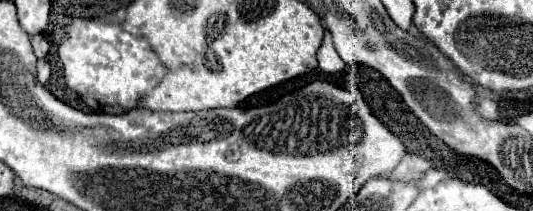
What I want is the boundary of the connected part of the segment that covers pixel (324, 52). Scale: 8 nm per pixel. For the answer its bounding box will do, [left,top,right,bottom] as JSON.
[318,33,344,73]

